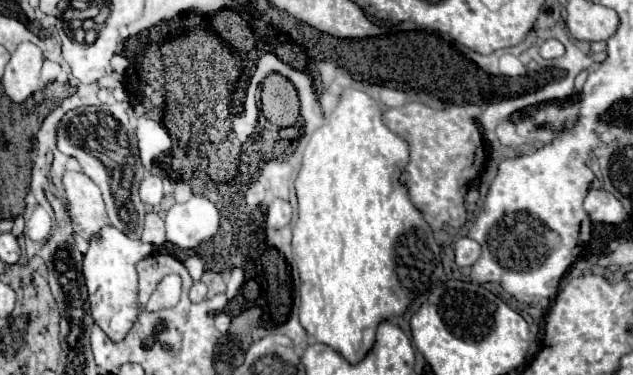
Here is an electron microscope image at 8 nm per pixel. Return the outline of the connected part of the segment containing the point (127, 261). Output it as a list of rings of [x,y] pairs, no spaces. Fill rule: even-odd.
[[[106,225],[106,229],[102,229],[102,233],[98,233],[94,241],[90,241],[90,247],[84,255],[82,271],[84,271],[84,279],[90,295],[92,317],[112,341],[124,339],[124,335],[128,333],[130,325],[138,315],[136,265],[152,251],[154,247],[150,243],[132,241],[112,225]]]

